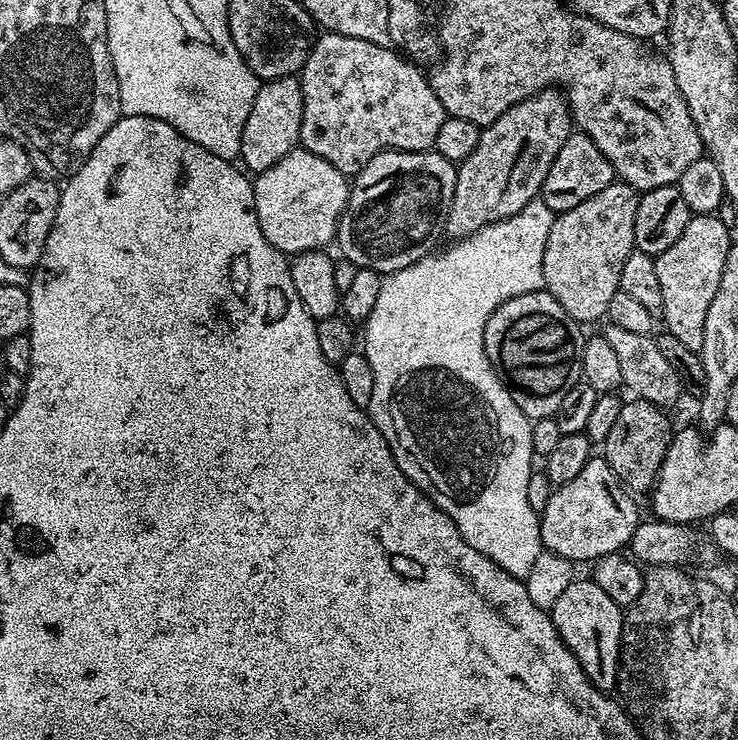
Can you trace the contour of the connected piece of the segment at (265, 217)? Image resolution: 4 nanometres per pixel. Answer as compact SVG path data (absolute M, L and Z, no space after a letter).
M302 146L293 148L282 162L274 162L270 170L259 173L252 185L258 226L262 226L266 242L285 254L327 249L336 239L336 225L348 204L349 187L349 177L330 166L326 158L318 158Z

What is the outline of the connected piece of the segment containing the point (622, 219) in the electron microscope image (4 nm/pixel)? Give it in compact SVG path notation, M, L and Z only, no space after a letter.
M613 182L606 190L598 190L594 198L578 202L574 210L559 213L552 221L550 238L546 238L546 250L542 254L544 288L560 303L562 310L570 314L581 326L589 326L595 320L603 321L608 314L610 298L620 291L619 275L627 256L634 251L635 208L640 196L635 188L623 182Z

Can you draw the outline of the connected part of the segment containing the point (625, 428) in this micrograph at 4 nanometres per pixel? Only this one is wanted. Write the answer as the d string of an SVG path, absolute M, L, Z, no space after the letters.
M637 398L629 400L629 404L627 401L620 405L618 419L602 445L602 455L629 493L647 493L656 483L656 475L662 466L662 458L666 458L674 427L663 407Z

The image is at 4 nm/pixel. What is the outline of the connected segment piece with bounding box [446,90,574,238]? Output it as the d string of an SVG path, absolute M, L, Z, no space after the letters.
M545 90L529 100L510 106L506 114L502 114L502 118L498 118L481 131L476 149L465 160L459 161L454 202L448 211L447 235L452 235L452 238L472 236L488 224L496 224L499 220L518 214L530 201L537 199L554 158L558 158L558 150L566 146L566 138L570 138L573 131L572 111L568 109L567 99L559 91Z

